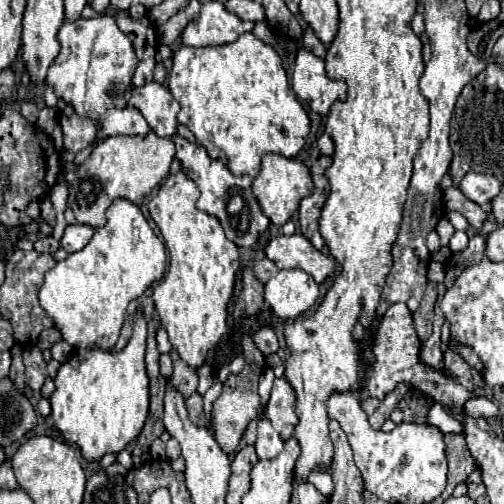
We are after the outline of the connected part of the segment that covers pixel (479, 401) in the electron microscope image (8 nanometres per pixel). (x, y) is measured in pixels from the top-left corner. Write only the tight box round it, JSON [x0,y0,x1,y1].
[464,396,498,418]

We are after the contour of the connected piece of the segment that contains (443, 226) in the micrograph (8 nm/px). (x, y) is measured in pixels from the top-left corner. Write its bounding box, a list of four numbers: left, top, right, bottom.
[436,216,454,246]

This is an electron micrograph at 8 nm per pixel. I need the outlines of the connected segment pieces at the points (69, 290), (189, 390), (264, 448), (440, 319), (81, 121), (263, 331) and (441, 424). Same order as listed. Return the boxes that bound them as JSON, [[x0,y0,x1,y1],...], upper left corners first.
[[40,198,166,348],[170,350,198,398],[256,418,284,460],[420,310,444,372],[58,106,96,154],[252,328,278,356],[428,402,462,434]]

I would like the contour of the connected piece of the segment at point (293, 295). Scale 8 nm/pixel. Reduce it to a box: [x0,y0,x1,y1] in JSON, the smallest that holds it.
[266,268,320,320]

